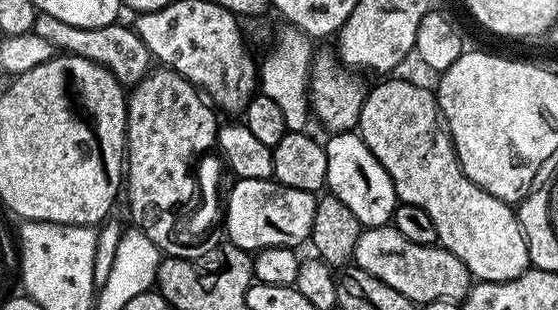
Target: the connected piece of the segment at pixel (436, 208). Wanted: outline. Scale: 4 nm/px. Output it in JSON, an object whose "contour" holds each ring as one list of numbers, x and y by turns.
{"contour":[[410,81,376,86,365,94,357,128,363,143,388,171,399,202,428,211,428,219,436,223,437,244,462,260,471,278,511,281,531,268,530,247,517,212,464,175,431,90]]}

